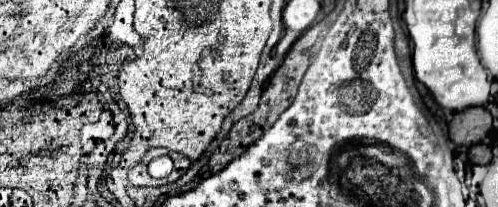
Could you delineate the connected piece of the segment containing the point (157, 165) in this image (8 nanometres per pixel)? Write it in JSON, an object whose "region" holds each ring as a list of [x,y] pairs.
{"region":[[[165,155],[165,157],[157,157],[149,163],[149,175],[153,179],[165,179],[169,173],[173,171],[173,161]]]}

